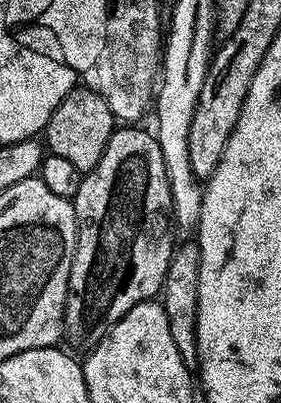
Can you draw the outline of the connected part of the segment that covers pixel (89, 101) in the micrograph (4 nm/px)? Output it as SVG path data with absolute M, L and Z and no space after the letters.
M77 86L70 94L66 94L58 110L54 110L50 122L43 130L42 140L51 155L67 158L71 164L78 166L81 174L86 174L94 170L94 166L98 166L106 150L106 142L110 142L117 127L116 117L101 96L94 90Z

